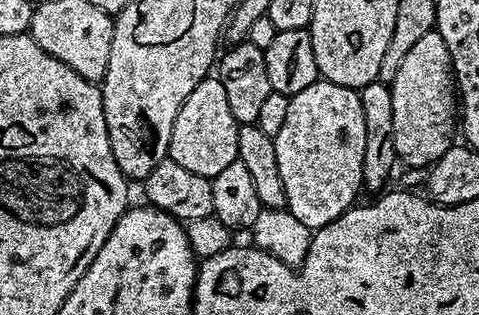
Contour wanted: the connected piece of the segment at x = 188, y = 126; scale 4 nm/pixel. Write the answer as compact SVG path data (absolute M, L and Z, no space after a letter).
M210 74L198 82L198 86L190 90L190 98L182 102L182 110L178 110L178 118L174 118L167 159L178 162L178 166L194 174L209 178L222 174L222 170L238 158L239 129L234 114L230 114L230 102L226 102L226 89L215 75Z

